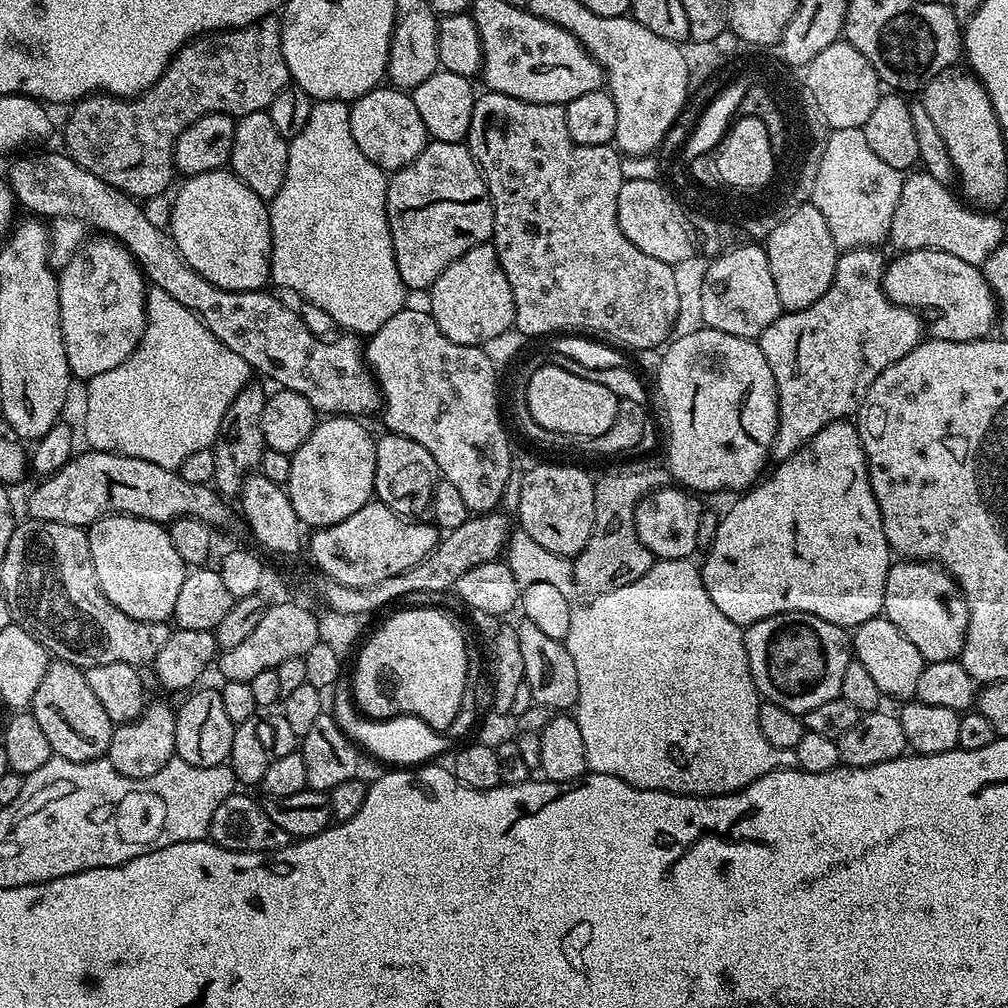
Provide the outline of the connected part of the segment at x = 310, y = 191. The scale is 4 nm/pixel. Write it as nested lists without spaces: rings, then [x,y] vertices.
[[[317,100],[310,110],[310,122],[293,140],[288,141],[288,161],[286,162],[286,178],[278,190],[278,194],[273,196],[268,204],[268,217],[270,218],[270,230],[272,231],[272,271],[270,273],[271,283],[277,284],[280,288],[285,288],[288,292],[297,292],[301,301],[319,306],[326,310],[330,318],[334,318],[337,329],[348,334],[359,334],[367,338],[372,333],[377,332],[386,322],[386,318],[394,318],[394,314],[401,312],[406,306],[404,300],[410,296],[409,289],[405,288],[402,282],[402,274],[398,274],[398,262],[394,262],[394,242],[390,238],[390,226],[388,225],[388,215],[386,214],[386,190],[388,189],[389,173],[378,167],[366,154],[362,154],[362,149],[358,142],[354,142],[354,134],[350,134],[350,114],[349,105],[342,100]]]

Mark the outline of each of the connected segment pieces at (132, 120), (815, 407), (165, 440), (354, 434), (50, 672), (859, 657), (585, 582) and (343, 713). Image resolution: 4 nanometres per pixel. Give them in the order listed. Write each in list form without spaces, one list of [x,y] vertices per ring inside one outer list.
[[[275,15],[263,16],[246,28],[229,28],[189,40],[172,57],[168,69],[160,75],[160,81],[135,98],[93,94],[75,101],[70,108],[72,117],[64,128],[63,147],[78,166],[90,170],[102,178],[102,182],[122,190],[127,196],[160,196],[172,184],[174,146],[186,126],[211,112],[239,118],[251,112],[265,111],[289,84],[279,19]]]
[[[876,246],[849,248],[841,251],[836,257],[836,269],[834,270],[834,278],[830,282],[830,290],[826,290],[826,294],[822,294],[822,298],[818,298],[818,302],[814,302],[814,306],[806,306],[797,312],[784,312],[774,322],[770,322],[770,326],[766,326],[764,333],[759,336],[758,343],[762,354],[766,354],[766,362],[770,362],[770,374],[774,374],[776,393],[778,394],[778,426],[774,434],[771,454],[773,461],[779,462],[790,458],[799,448],[806,446],[808,441],[814,438],[814,434],[818,434],[818,430],[830,426],[834,421],[855,417],[860,410],[861,402],[866,398],[866,390],[870,390],[870,386],[874,386],[874,378],[878,378],[878,374],[882,374],[882,370],[886,370],[886,366],[890,366],[894,362],[898,362],[898,358],[910,354],[910,350],[917,348],[920,341],[925,339],[924,324],[916,317],[919,315],[913,309],[896,305],[884,293],[883,274],[886,257],[884,258],[880,251],[881,249]]]
[[[149,287],[144,297],[144,333],[138,346],[114,370],[98,374],[86,382],[88,401],[84,404],[84,440],[97,452],[117,452],[130,458],[142,458],[178,470],[190,454],[211,448],[220,433],[222,417],[230,402],[250,383],[254,373],[247,362],[238,358],[182,302],[174,302],[161,288]]]
[[[329,415],[317,423],[316,428],[302,442],[298,451],[291,453],[290,478],[286,485],[288,497],[294,506],[294,514],[298,514],[301,525],[309,529],[325,528],[337,524],[342,518],[354,514],[354,510],[362,510],[362,506],[370,503],[374,496],[374,466],[376,465],[376,440],[363,428],[359,419],[350,416]]]
[[[53,659],[38,690],[34,690],[30,705],[32,717],[38,726],[42,726],[53,753],[79,764],[101,759],[107,753],[114,727],[110,714],[106,714],[94,690],[90,690],[90,682],[86,682],[84,673],[83,668]]]
[[[882,614],[862,622],[854,629],[850,636],[850,652],[867,672],[873,676],[881,697],[893,696],[896,702],[908,702],[913,699],[918,690],[918,678],[922,674],[926,661],[922,654],[910,643],[910,638],[894,626]]]
[[[667,467],[636,468],[633,472],[604,472],[594,480],[593,532],[585,548],[572,560],[572,579],[575,587],[587,594],[609,592],[618,586],[638,582],[654,563],[652,551],[644,545],[636,533],[634,514],[643,496],[663,488],[669,483]]]
[[[341,674],[335,680],[330,695],[332,695],[330,714],[338,722],[339,728],[346,734],[348,740],[361,749],[366,748],[374,757],[388,763],[388,766],[396,768],[422,766],[437,759],[436,756],[448,748],[449,737],[416,716],[392,716],[386,720],[374,720],[365,716],[356,705],[349,675]]]

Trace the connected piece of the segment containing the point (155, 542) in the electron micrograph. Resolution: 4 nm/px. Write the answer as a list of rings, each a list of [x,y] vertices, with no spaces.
[[[113,514],[93,522],[87,534],[90,558],[94,558],[94,570],[106,598],[135,620],[167,621],[186,575],[186,565],[170,542],[167,527],[138,516]]]

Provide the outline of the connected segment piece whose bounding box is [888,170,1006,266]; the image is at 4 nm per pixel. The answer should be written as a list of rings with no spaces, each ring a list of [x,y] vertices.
[[[909,171],[904,177],[902,194],[898,198],[898,206],[894,210],[894,218],[888,231],[890,244],[901,253],[940,250],[954,254],[965,262],[983,265],[984,260],[990,258],[992,251],[999,244],[1005,243],[1004,224],[996,214],[975,210],[962,203],[957,193],[952,193],[952,190],[949,185],[938,182],[938,178],[930,178],[926,171]]]

